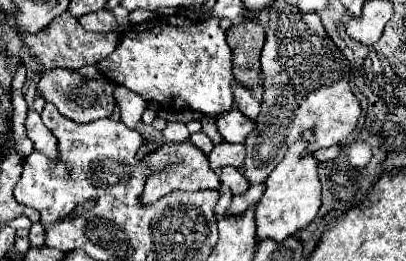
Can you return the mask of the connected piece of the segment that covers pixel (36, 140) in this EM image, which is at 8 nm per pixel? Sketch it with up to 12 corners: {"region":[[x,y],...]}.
{"region":[[29,109],[27,137],[47,157],[57,155],[57,139]]}

